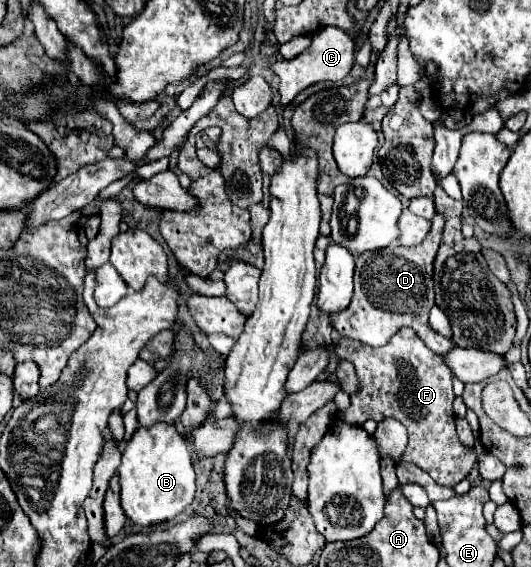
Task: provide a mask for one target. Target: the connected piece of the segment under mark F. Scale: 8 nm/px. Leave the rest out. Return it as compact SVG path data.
M411 328L399 330L393 340L383 348L371 348L351 338L341 338L333 344L333 354L341 360L349 360L361 384L359 394L351 396L351 406L341 412L343 420L361 426L365 420L373 418L381 422L383 418L399 420L409 432L409 444L403 452L401 462L411 462L423 468L439 486L455 488L477 462L473 450L465 450L455 432L453 416L453 388L451 370L439 362L439 354L433 352Z

